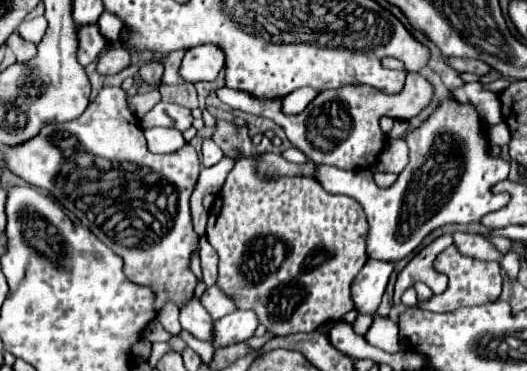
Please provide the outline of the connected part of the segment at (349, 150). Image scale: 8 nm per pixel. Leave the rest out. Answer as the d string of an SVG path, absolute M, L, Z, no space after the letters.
M407 74L407 82L399 94L383 94L371 86L355 86L355 88L337 88L323 90L319 96L297 116L285 116L281 112L281 100L255 100L255 96L247 92L239 92L233 88L217 88L217 98L231 106L233 110L243 110L249 114L271 118L275 124L283 126L291 144L305 152L315 164L331 164L341 170L361 170L375 164L377 156L385 148L385 134L379 128L379 120L383 116L411 120L419 116L433 100L433 84L427 82L421 74Z

